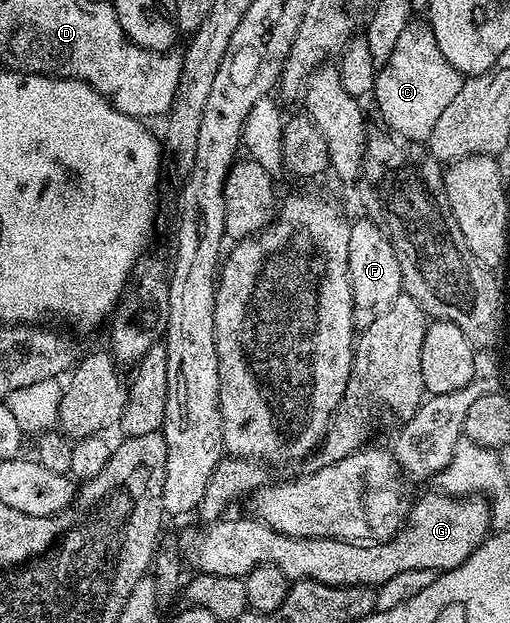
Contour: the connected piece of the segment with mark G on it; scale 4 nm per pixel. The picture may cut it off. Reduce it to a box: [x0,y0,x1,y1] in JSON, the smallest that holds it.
[180,490,492,588]

